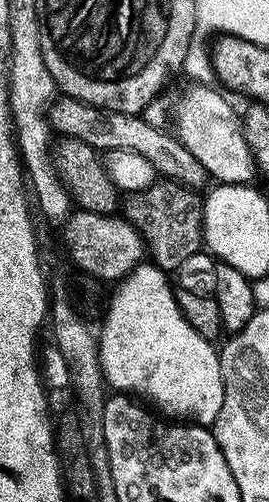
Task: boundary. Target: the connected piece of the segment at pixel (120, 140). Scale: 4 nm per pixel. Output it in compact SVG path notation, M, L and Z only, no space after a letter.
M63 97L57 101L50 112L53 129L57 133L62 132L63 137L82 141L102 154L112 151L134 151L150 161L158 174L167 181L177 181L178 184L186 185L193 190L202 190L208 182L208 175L200 160L188 151L177 137L164 134L145 120L142 116L106 112L102 108L90 107L70 97Z

